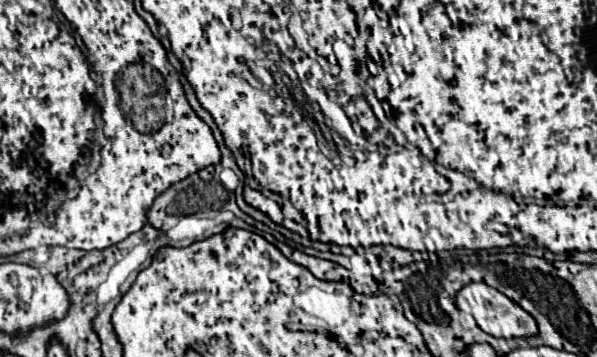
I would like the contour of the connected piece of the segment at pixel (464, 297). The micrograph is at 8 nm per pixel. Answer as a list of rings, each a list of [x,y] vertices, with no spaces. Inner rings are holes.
[[[472,282],[463,287],[456,295],[456,304],[458,304],[458,308],[462,312],[470,312],[472,310],[472,316],[474,316],[476,324],[486,334],[500,336],[500,338],[530,338],[530,336],[538,336],[536,320],[524,308],[520,308],[516,302],[512,302],[502,292],[498,292],[496,288],[490,288],[484,282]],[[482,288],[484,288],[484,292],[482,292]]]

